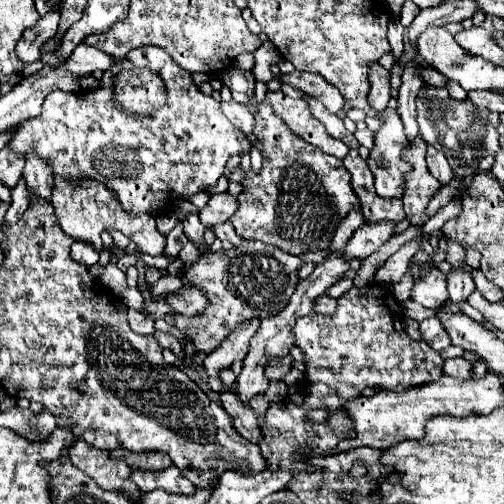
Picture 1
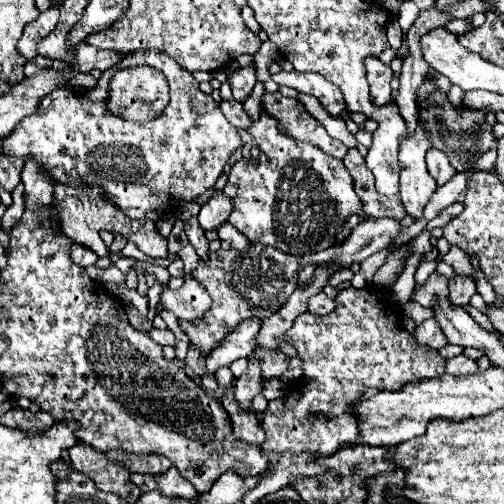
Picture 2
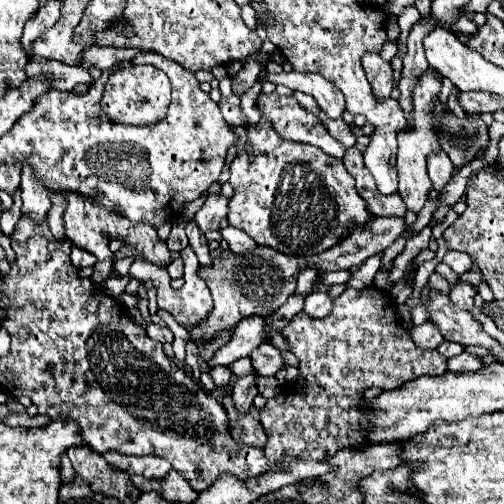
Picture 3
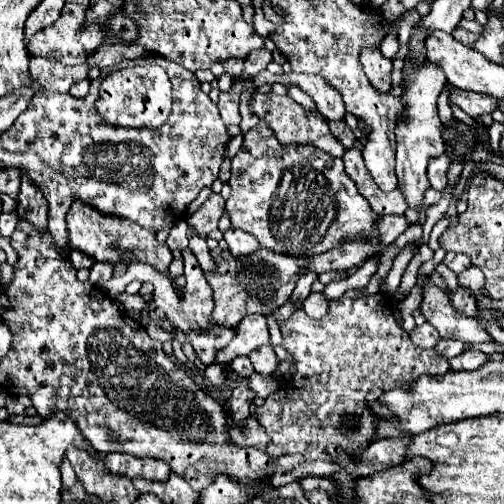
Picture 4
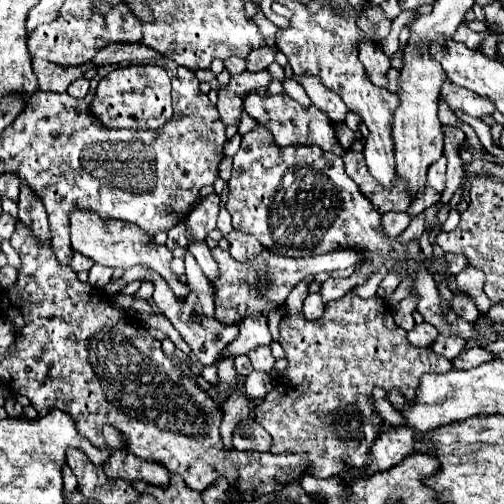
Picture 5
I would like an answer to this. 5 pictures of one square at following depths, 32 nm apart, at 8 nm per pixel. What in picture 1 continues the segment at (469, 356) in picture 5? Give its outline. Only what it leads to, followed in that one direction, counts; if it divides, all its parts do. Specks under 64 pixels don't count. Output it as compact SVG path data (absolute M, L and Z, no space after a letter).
M452 358L452 360L445 360L443 366L443 373L454 378L468 378L470 374L474 374L474 364L468 362L466 358Z

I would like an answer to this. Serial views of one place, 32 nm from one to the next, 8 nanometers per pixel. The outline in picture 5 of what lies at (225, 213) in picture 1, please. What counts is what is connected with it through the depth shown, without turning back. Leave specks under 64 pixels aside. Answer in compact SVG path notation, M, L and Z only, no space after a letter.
M208 194L184 220L186 224L186 238L188 240L206 240L208 232L216 228L220 208L220 196Z

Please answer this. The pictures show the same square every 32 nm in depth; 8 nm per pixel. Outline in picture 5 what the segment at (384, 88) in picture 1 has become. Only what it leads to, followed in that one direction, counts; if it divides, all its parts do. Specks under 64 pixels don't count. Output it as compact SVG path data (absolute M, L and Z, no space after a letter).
M360 44L360 62L368 74L368 78L380 86L386 88L386 70L390 68L390 58L376 46L376 44Z

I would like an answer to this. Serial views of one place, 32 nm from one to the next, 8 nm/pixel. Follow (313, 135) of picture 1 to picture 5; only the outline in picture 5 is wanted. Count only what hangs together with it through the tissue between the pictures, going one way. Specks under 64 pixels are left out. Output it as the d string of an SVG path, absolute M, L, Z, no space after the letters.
M250 92L244 98L244 110L256 120L256 124L264 126L272 138L276 140L276 144L280 148L284 146L318 146L326 152L334 152L334 154L344 154L344 148L336 142L336 130L334 130L334 122L316 106L308 106L302 108L296 100L292 100L286 94L260 94L260 92Z

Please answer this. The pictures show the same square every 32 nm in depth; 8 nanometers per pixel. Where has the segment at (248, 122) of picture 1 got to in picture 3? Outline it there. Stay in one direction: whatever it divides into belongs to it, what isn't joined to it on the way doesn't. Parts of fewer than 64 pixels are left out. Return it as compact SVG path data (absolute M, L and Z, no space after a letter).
M236 94L222 96L218 106L220 106L220 110L222 110L224 120L226 120L230 126L242 126L244 116L242 116L242 112L240 112L240 96L236 96Z

